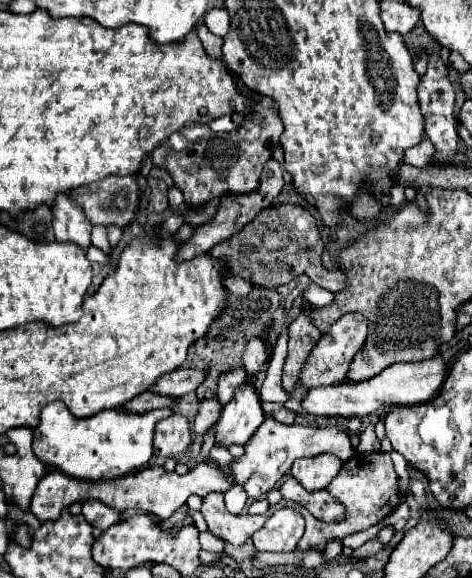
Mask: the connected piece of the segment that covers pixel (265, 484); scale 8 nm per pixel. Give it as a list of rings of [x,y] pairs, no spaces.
[[[268,416],[264,424],[256,430],[256,434],[250,438],[250,442],[244,446],[244,456],[232,460],[232,474],[234,480],[240,486],[244,486],[250,498],[260,498],[262,494],[272,490],[276,482],[282,480],[282,476],[286,474],[286,470],[290,470],[296,458],[304,458],[304,456],[310,458],[330,452],[348,460],[348,448],[350,448],[350,436],[340,426],[324,426],[324,428],[298,426],[298,424],[286,426]]]

